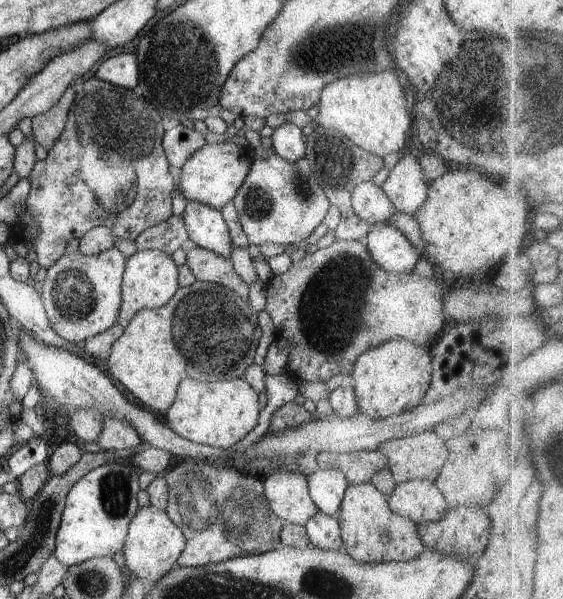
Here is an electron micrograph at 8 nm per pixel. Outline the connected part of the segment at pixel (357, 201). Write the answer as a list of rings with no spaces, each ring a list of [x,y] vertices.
[[[372,181],[354,188],[351,203],[357,217],[371,226],[388,222],[398,213],[384,190]]]

